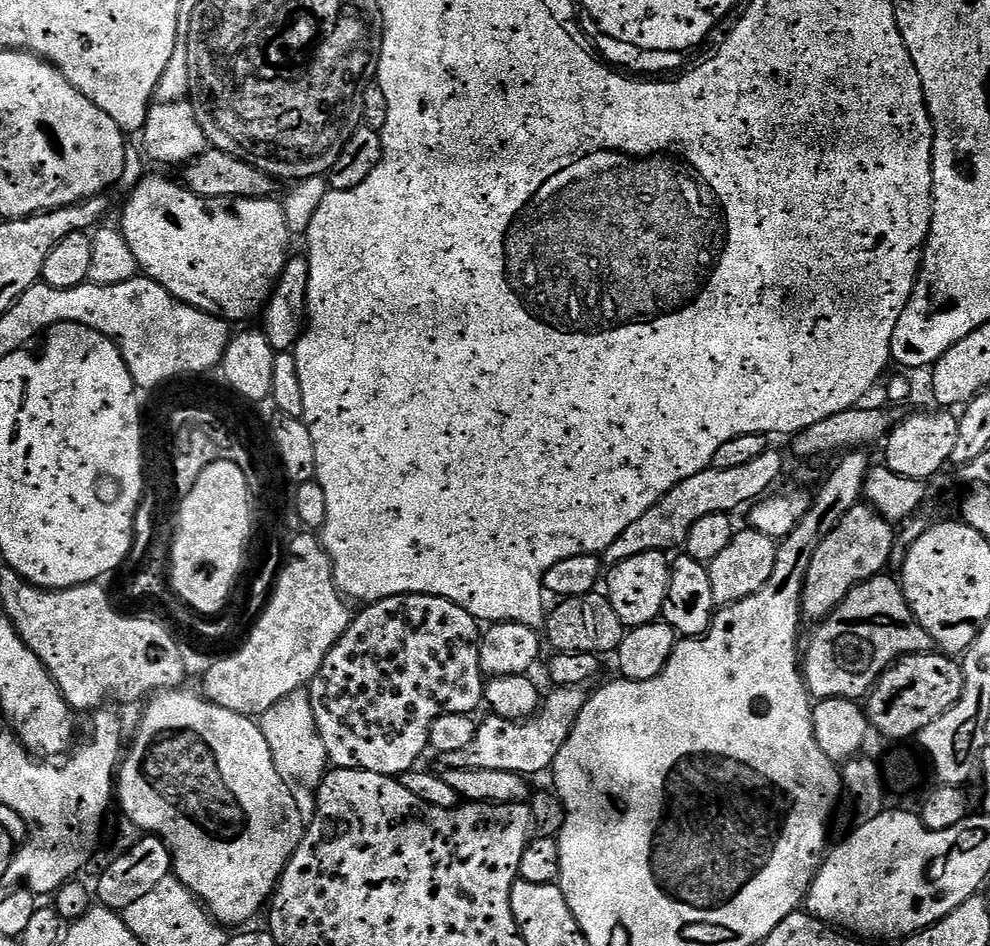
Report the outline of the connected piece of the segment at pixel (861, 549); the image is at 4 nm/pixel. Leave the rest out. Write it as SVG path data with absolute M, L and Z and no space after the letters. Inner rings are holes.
M867 503L855 504L840 519L840 525L824 533L814 558L804 575L804 592L800 595L800 606L805 617L819 622L829 616L836 607L862 582L871 576L879 576L885 571L888 559L892 556L892 547L897 547L898 536L893 525L876 513L876 509Z

